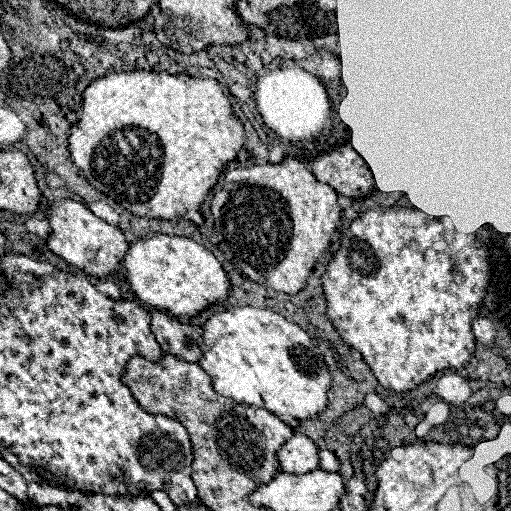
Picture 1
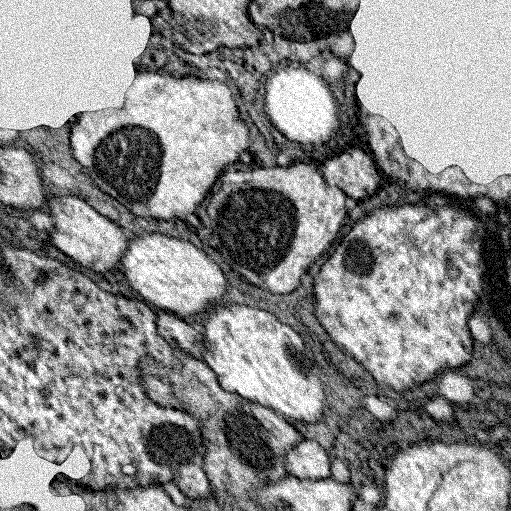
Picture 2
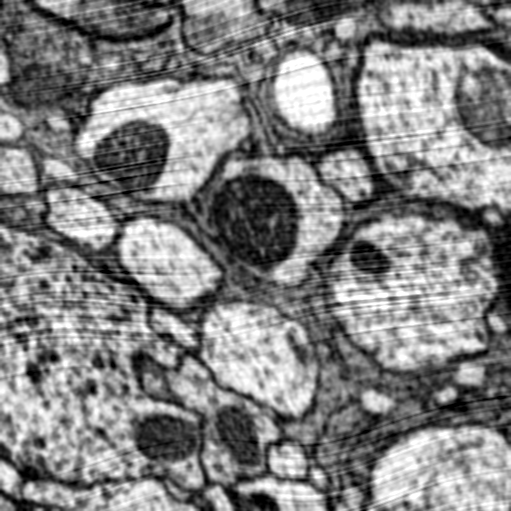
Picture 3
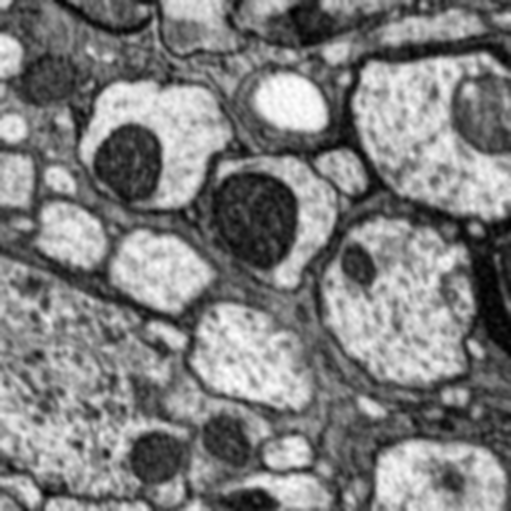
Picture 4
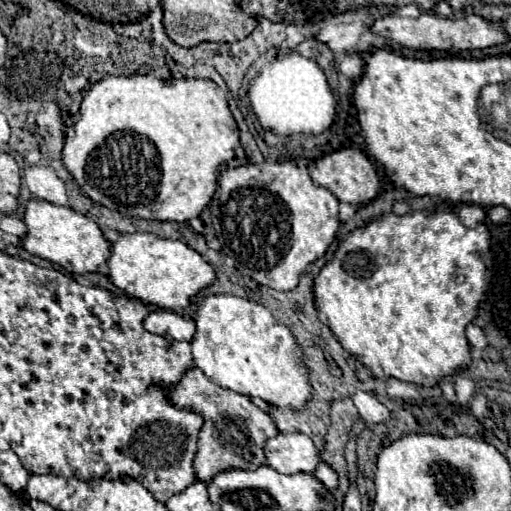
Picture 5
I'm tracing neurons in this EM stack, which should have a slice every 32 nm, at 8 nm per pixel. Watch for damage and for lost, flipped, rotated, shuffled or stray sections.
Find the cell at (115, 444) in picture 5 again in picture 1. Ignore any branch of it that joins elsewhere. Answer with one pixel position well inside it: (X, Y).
(48, 384)

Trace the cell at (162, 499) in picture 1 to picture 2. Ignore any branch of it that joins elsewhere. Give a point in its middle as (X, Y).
(176, 495)

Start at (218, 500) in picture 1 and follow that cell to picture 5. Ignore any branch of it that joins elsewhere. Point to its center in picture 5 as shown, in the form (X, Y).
(234, 427)

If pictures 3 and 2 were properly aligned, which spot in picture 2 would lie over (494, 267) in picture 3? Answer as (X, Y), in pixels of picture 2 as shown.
(479, 263)

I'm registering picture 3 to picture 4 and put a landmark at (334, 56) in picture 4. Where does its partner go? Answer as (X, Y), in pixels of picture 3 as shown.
(343, 33)

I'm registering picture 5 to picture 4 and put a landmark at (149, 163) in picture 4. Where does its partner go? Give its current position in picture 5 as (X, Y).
(149, 170)

